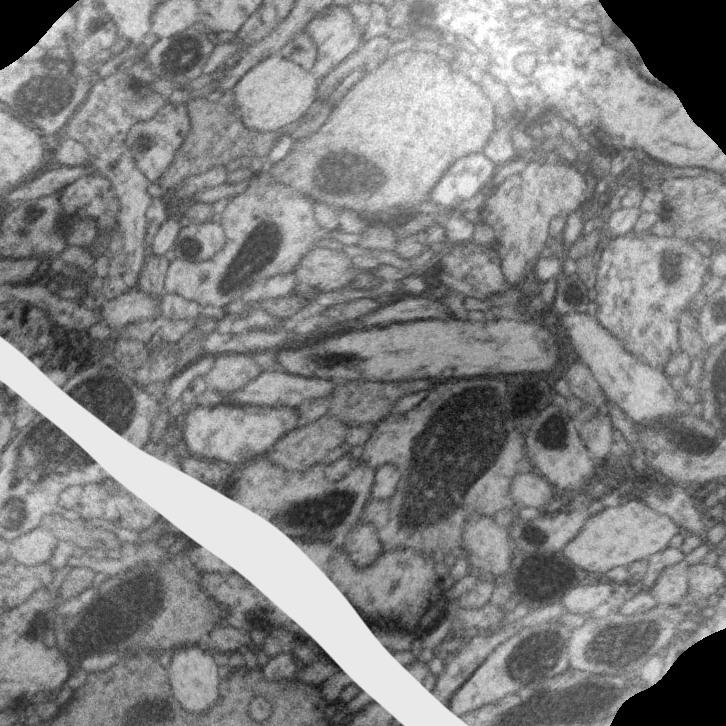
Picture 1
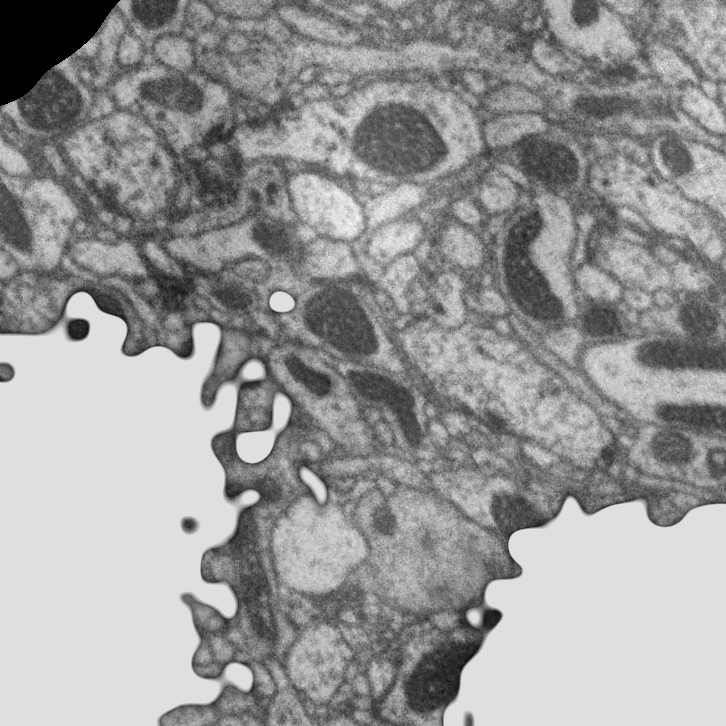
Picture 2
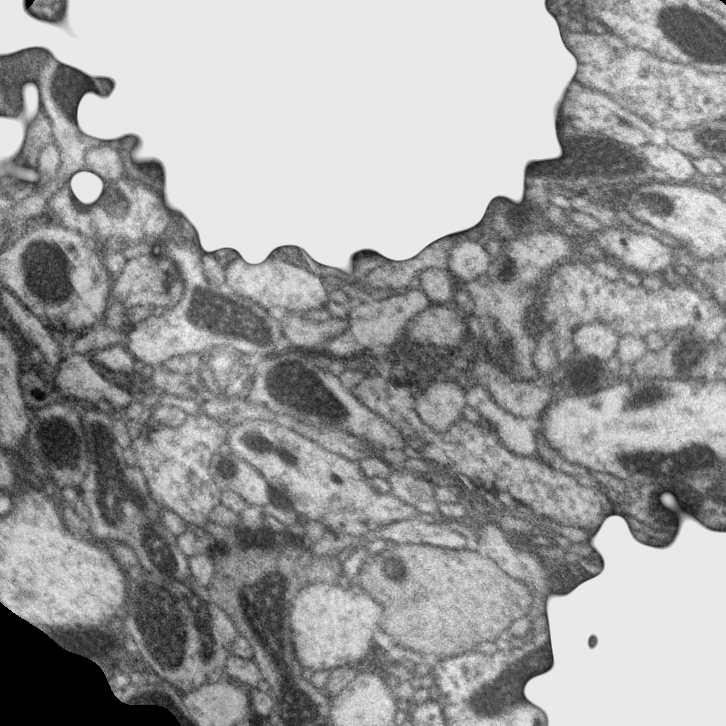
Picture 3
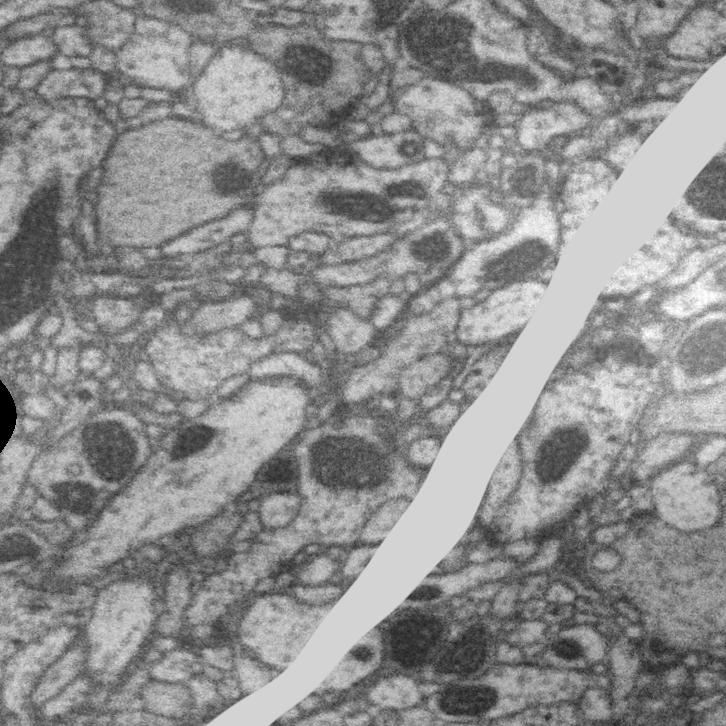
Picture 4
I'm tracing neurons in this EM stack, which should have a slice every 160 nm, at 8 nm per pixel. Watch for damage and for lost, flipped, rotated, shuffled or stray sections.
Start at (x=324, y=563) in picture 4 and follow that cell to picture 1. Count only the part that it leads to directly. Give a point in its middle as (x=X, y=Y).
(x=533, y=489)

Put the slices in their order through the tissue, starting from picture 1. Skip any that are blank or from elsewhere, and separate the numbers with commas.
1, 4, 3, 2

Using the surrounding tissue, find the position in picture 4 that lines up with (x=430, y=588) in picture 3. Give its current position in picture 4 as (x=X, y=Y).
(x=189, y=183)

